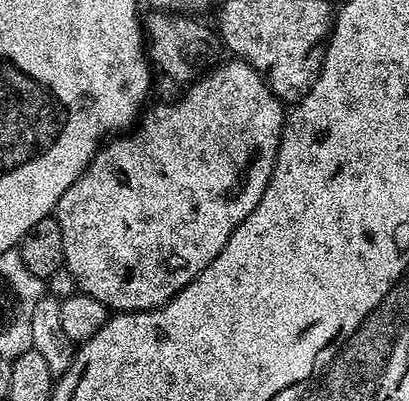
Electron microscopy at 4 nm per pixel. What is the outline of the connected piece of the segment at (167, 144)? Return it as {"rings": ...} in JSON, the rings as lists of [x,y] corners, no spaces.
{"rings":[[[238,58],[225,60],[212,68],[206,76],[200,76],[194,81],[180,100],[175,100],[172,104],[157,105],[151,113],[148,111],[138,121],[134,130],[128,131],[122,138],[108,139],[96,152],[87,169],[79,175],[77,182],[73,182],[73,186],[69,186],[69,190],[65,190],[65,194],[61,194],[57,202],[53,215],[59,221],[61,240],[65,242],[63,263],[69,274],[73,274],[76,289],[82,295],[97,298],[97,302],[101,302],[109,310],[114,310],[116,313],[147,312],[151,308],[162,308],[163,305],[168,304],[181,289],[189,286],[189,282],[193,282],[201,274],[201,270],[205,270],[205,266],[209,266],[209,262],[213,262],[213,258],[217,258],[217,254],[221,254],[233,230],[237,230],[237,226],[241,226],[241,222],[245,222],[245,218],[253,214],[257,202],[261,202],[261,194],[265,194],[265,186],[273,174],[276,162],[279,161],[279,143],[283,137],[285,123],[285,104],[271,89],[266,76],[258,72],[252,64],[247,64]]]}

